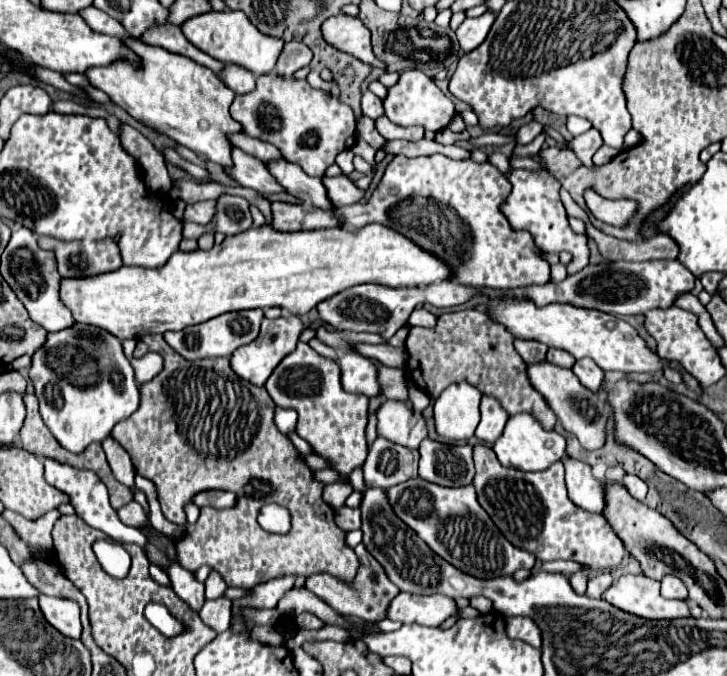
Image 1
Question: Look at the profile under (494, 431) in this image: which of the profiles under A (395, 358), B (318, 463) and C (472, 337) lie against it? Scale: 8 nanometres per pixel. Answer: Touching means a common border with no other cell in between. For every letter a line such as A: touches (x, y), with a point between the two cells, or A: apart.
A: apart
B: apart
C: touches (497, 401)

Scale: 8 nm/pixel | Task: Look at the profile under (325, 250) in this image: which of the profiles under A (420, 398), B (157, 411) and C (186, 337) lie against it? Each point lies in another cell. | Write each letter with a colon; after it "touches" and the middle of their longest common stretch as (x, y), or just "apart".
A: apart
B: touches (150, 333)
C: touches (211, 318)

